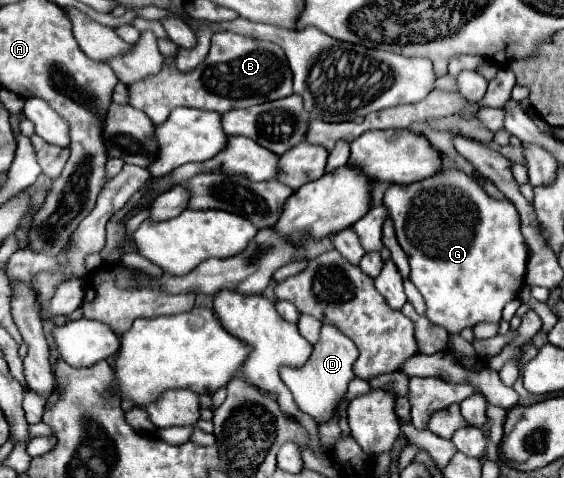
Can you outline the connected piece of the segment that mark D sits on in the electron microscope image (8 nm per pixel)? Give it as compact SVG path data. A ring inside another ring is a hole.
M331 324L321 326L321 340L315 344L311 358L305 362L303 368L281 368L281 380L291 390L297 408L309 416L313 416L319 424L329 420L335 402L347 392L349 380L353 374L353 362L357 360L359 352L353 340L349 340L339 328Z

